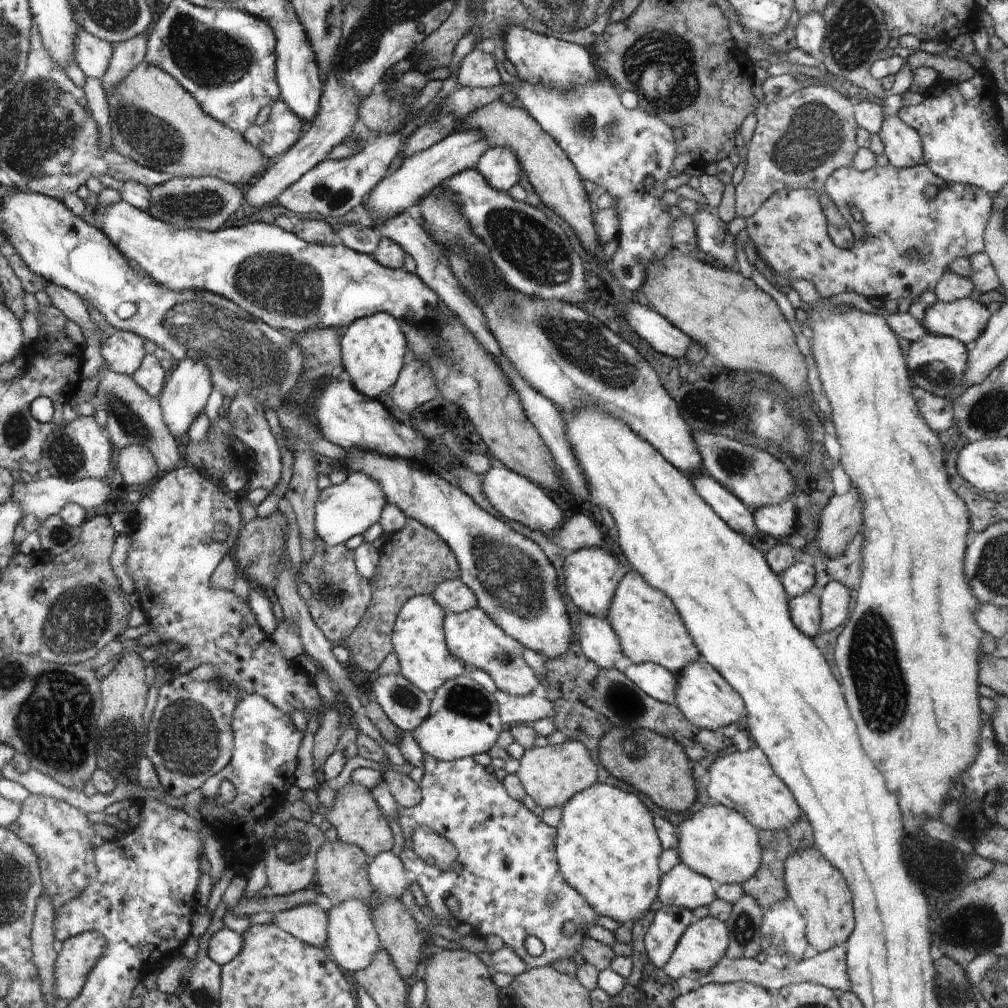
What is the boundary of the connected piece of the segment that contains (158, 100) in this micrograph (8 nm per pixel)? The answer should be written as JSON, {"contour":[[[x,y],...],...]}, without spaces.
{"contour":[[[144,60],[138,64],[128,76],[124,76],[122,84],[118,84],[110,94],[107,94],[110,106],[110,126],[112,126],[112,146],[115,152],[122,156],[136,160],[138,164],[165,174],[174,174],[174,177],[216,177],[231,184],[248,184],[254,176],[258,176],[267,159],[260,150],[224,124],[216,122],[203,111],[199,102],[174,80],[170,74],[148,64]]]}

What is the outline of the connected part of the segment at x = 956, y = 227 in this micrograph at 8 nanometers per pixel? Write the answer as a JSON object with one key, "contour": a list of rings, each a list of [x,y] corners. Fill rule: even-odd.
{"contour":[[[924,162],[904,169],[891,165],[875,165],[866,171],[856,170],[851,166],[838,168],[828,178],[824,192],[836,205],[854,233],[854,246],[848,250],[838,249],[833,244],[827,234],[826,215],[820,206],[821,194],[811,189],[777,191],[747,220],[746,228],[749,239],[756,245],[756,254],[777,277],[781,277],[785,283],[798,279],[813,282],[822,299],[830,299],[843,292],[856,292],[866,299],[890,299],[897,303],[898,300],[908,300],[913,304],[918,303],[924,292],[934,291],[934,286],[938,284],[942,272],[948,269],[950,262],[954,262],[956,258],[970,257],[972,254],[984,251],[983,233],[992,211],[991,195],[976,186],[945,182],[938,176],[934,176]],[[928,186],[934,186],[937,189],[934,199],[924,197],[924,190]],[[852,206],[860,210],[862,214],[860,222],[852,218]],[[910,236],[921,237],[924,246],[928,248],[928,258],[922,258],[920,262],[912,262],[898,248]]]}

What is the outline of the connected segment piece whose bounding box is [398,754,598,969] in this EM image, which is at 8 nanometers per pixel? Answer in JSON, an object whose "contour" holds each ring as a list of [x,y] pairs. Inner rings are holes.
{"contour":[[[424,754],[421,768],[424,776],[419,783],[420,803],[414,807],[398,808],[398,824],[402,827],[404,836],[404,850],[400,852],[399,858],[404,868],[416,875],[416,882],[423,891],[435,921],[446,918],[452,920],[452,912],[448,910],[445,902],[450,896],[454,896],[460,902],[460,908],[453,914],[457,924],[470,925],[473,933],[483,939],[490,935],[499,936],[504,942],[504,947],[512,948],[526,962],[527,969],[552,966],[554,961],[570,959],[580,952],[585,939],[589,937],[585,929],[597,924],[598,915],[586,898],[571,888],[559,871],[556,829],[544,824],[542,818],[530,812],[522,801],[512,800],[504,785],[493,773],[488,772],[472,757],[442,762],[430,754]],[[424,827],[443,835],[458,850],[459,858],[452,870],[442,871],[415,852],[412,836],[415,835],[416,828]],[[566,922],[575,925],[575,933],[570,937],[563,932]]]}

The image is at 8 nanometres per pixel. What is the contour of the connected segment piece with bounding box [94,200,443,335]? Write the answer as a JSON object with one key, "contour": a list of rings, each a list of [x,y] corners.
{"contour":[[[120,200],[116,204],[110,204],[110,206],[96,206],[94,210],[95,226],[100,229],[100,232],[107,236],[108,240],[116,246],[116,249],[123,254],[127,260],[132,260],[144,270],[146,275],[149,275],[157,284],[166,286],[171,290],[180,292],[180,290],[206,290],[213,294],[218,294],[223,298],[228,298],[234,304],[239,305],[245,312],[251,314],[251,316],[258,317],[266,325],[270,325],[274,329],[280,331],[289,331],[294,335],[304,334],[304,332],[316,332],[316,328],[344,328],[354,323],[356,320],[363,319],[364,317],[372,316],[378,312],[390,313],[396,320],[412,320],[412,322],[422,322],[422,320],[430,320],[434,318],[440,307],[443,306],[442,300],[432,290],[428,288],[427,284],[424,284],[423,280],[420,280],[416,274],[408,273],[404,268],[391,269],[384,265],[378,264],[376,260],[372,258],[372,255],[358,254],[350,248],[346,248],[341,243],[334,247],[330,245],[320,245],[307,243],[302,238],[295,236],[293,232],[286,232],[282,228],[278,228],[273,224],[265,224],[262,222],[250,222],[244,226],[232,227],[232,228],[220,228],[214,232],[206,232],[206,230],[194,230],[194,228],[178,228],[174,224],[166,224],[166,222],[160,222],[156,218],[152,218],[147,211],[140,211],[138,208],[134,208],[125,202]]]}

